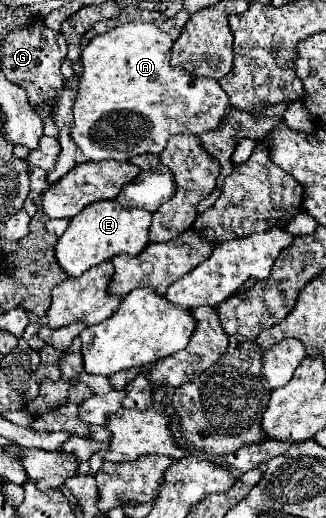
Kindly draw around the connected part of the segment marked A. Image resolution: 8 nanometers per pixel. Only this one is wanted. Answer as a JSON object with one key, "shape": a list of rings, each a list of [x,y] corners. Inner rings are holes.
{"shape":[[[130,22],[130,24],[120,24],[118,28],[112,28],[110,32],[104,32],[100,36],[94,36],[90,40],[90,44],[84,48],[80,64],[84,66],[82,74],[80,74],[80,82],[78,82],[78,94],[74,100],[74,122],[70,128],[70,136],[76,142],[76,146],[84,152],[84,156],[88,160],[130,160],[136,154],[160,154],[166,148],[166,140],[174,134],[202,134],[208,130],[214,130],[220,120],[226,116],[226,108],[228,108],[228,96],[226,92],[220,88],[218,80],[214,78],[192,78],[186,70],[182,68],[172,68],[170,66],[170,48],[172,48],[172,38],[166,36],[162,30],[158,30],[156,24],[152,22]]]}

